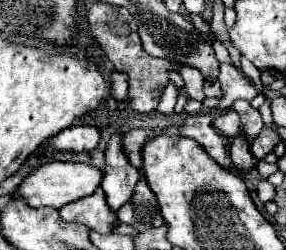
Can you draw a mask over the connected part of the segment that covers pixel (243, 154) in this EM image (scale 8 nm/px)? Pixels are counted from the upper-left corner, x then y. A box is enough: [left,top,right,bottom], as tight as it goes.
[230,135,256,169]

